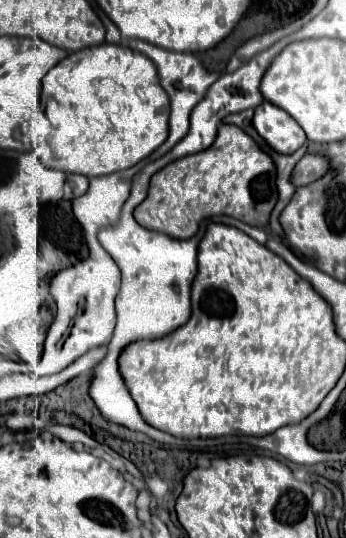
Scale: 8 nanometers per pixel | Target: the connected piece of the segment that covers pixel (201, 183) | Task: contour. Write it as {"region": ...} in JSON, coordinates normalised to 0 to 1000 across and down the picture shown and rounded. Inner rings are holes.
{"region":[[[642,229],[624,251],[624,262],[601,277],[561,288],[520,292],[439,325],[428,366],[387,388],[387,407],[422,426],[474,433],[503,444],[549,444],[572,429],[578,411],[618,400],[665,400],[699,414],[763,422],[803,374],[792,333],[798,333],[798,310],[786,296],[734,266],[734,258],[717,255],[682,232]]]}

